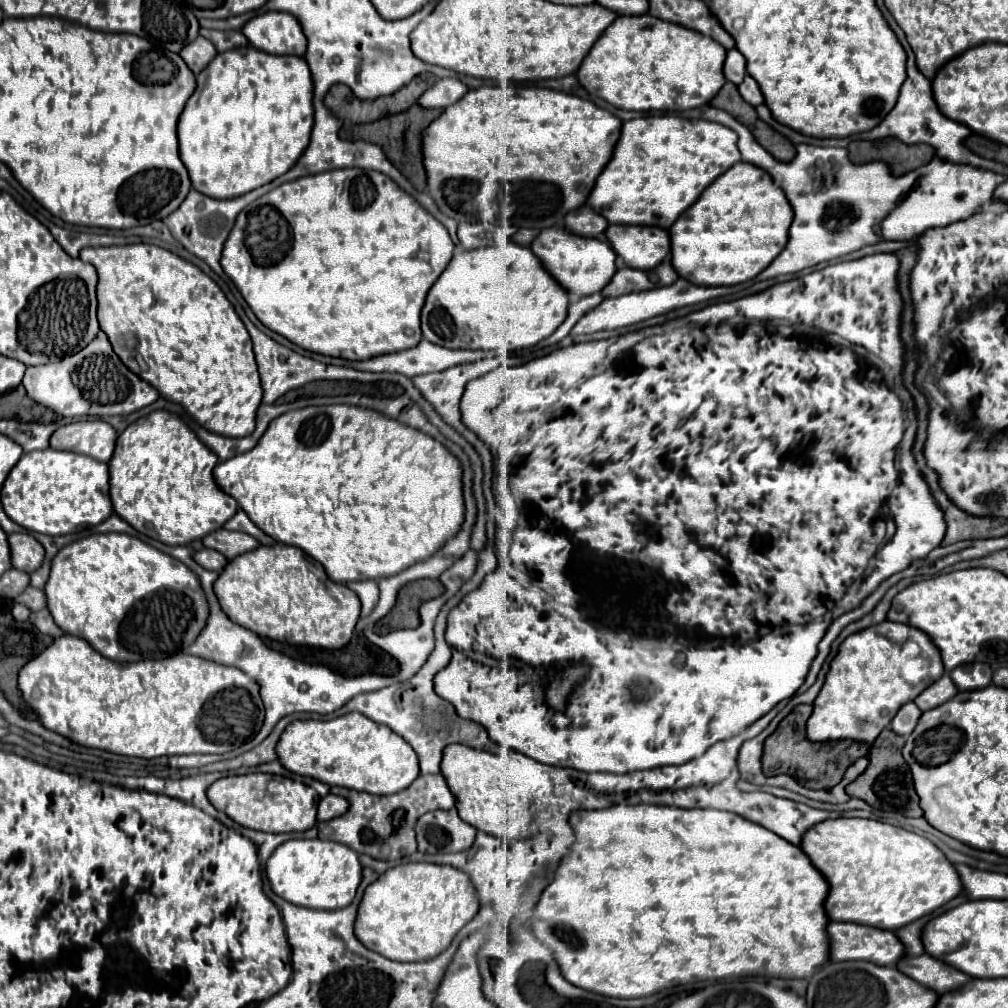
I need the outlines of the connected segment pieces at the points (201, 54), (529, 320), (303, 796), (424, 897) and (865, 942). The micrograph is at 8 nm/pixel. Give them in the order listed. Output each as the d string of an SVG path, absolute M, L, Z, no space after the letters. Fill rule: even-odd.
M198 37L194 43L188 43L182 51L180 51L180 57L184 59L184 63L190 67L190 71L194 75L198 75L214 57L216 57L216 47L204 39L204 37Z
M518 243L456 253L428 291L422 309L422 333L430 343L448 349L524 349L550 337L566 319L568 295L540 265L540 259Z
M250 773L240 777L222 777L214 781L206 795L210 803L224 811L232 821L246 829L270 831L270 833L292 833L292 831L306 831L316 825L316 807L318 807L318 793L312 787L306 787L300 781L292 781L280 775L266 775L266 773Z
M402 863L366 887L354 921L354 935L364 947L386 959L428 961L440 955L476 913L478 899L468 875L448 865Z
M830 921L826 927L830 961L866 959L878 965L892 965L904 957L904 945L892 931L858 923Z

